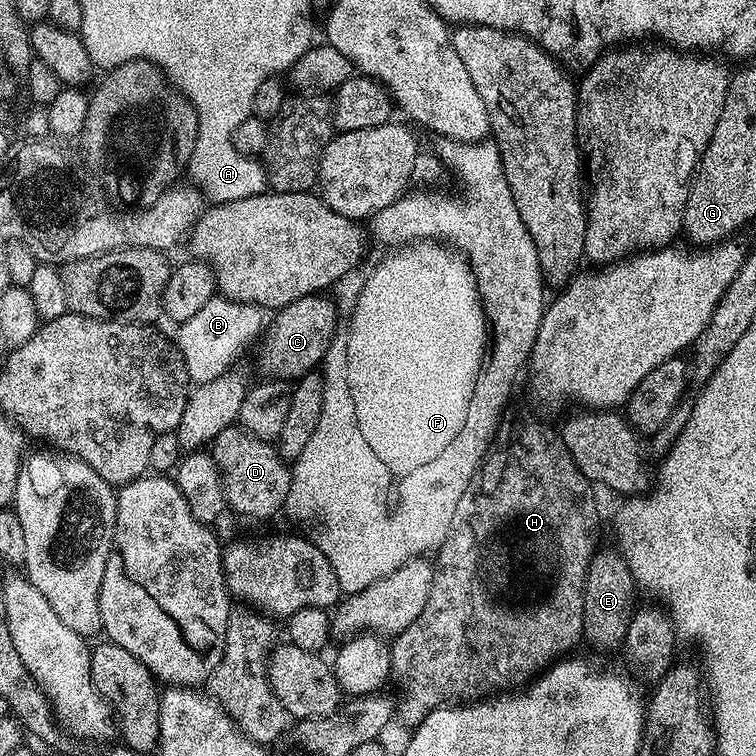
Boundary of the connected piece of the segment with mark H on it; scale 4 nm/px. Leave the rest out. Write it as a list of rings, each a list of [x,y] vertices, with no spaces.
[[[505,419],[503,423],[497,427],[492,446],[488,449],[488,455],[484,457],[484,461],[480,463],[480,470],[476,473],[476,478],[472,482],[468,495],[458,501],[458,510],[454,510],[454,518],[450,522],[448,537],[445,538],[444,543],[440,545],[438,555],[434,560],[436,573],[434,574],[434,582],[430,590],[430,598],[426,598],[426,606],[422,610],[422,614],[418,614],[416,623],[406,626],[406,630],[395,637],[390,644],[392,650],[392,676],[394,680],[397,680],[397,682],[404,687],[404,693],[401,694],[400,700],[398,696],[398,720],[401,720],[404,724],[409,724],[409,726],[422,723],[436,708],[447,705],[457,698],[476,698],[481,694],[492,694],[497,690],[508,690],[513,686],[527,685],[529,682],[535,680],[544,669],[552,667],[557,660],[567,657],[569,653],[571,653],[568,651],[570,651],[580,639],[583,641],[586,636],[584,631],[584,591],[588,586],[588,568],[592,565],[592,557],[595,556],[598,551],[598,543],[596,544],[596,496],[592,493],[592,488],[594,489],[593,481],[589,480],[588,476],[576,465],[574,458],[568,452],[568,447],[564,445],[561,433],[557,431],[557,429],[555,432],[550,425],[543,424],[540,420],[507,420],[508,419]]]

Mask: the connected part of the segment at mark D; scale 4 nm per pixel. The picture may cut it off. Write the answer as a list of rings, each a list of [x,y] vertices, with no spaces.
[[[233,426],[216,436],[210,451],[224,479],[224,498],[231,511],[233,508],[238,515],[249,516],[252,520],[268,520],[284,512],[284,503],[290,494],[292,469],[275,443],[259,440],[245,432],[243,427]]]

